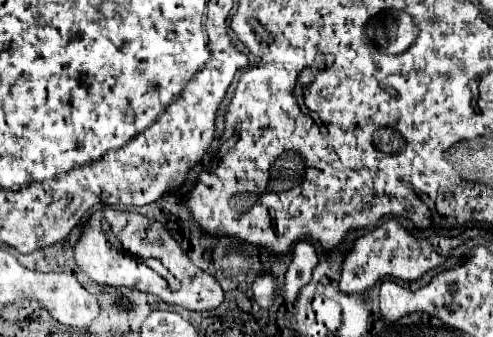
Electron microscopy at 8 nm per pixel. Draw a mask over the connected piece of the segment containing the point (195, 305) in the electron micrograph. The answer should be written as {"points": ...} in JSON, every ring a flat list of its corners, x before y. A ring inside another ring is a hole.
{"points":[[114,208,96,210,84,226,84,234,74,252,76,264,100,284,136,288,146,294,158,296,166,304,182,306,196,312,214,310,224,302,224,290,220,288,218,280,192,264,190,256,164,228,164,224,150,220,138,212],[164,274,172,274,176,278,174,290,170,288,170,282,164,278]]}

